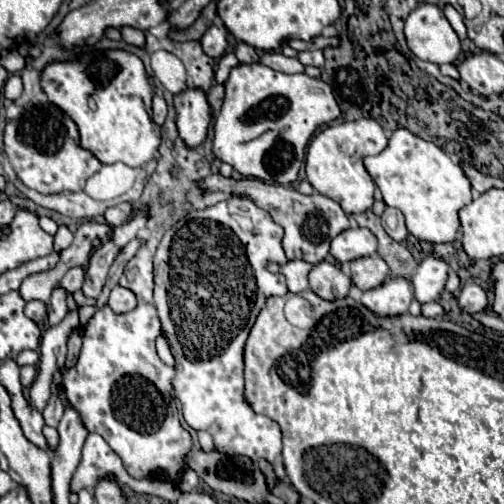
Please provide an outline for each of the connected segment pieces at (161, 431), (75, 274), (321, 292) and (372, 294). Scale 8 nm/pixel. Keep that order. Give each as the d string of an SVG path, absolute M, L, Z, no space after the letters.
M138 303L138 307L128 313L114 313L106 305L98 309L86 323L82 333L82 351L76 359L76 365L64 373L62 383L68 401L80 415L82 425L92 433L98 433L112 447L112 451L122 459L130 477L162 477L178 485L184 471L188 469L186 455L192 451L192 437L180 425L178 407L172 399L174 367L164 365L156 353L154 341L158 335L160 321L152 303Z
M72 267L68 269L68 273L62 277L60 285L68 291L68 293L74 293L76 289L80 289L84 283L84 269L82 267Z
M322 261L310 271L310 289L326 301L336 301L340 297L348 297L352 289L352 279L344 275L340 267Z
M390 277L380 287L364 291L360 301L378 317L396 317L400 313L408 313L412 301L412 287L402 277Z

